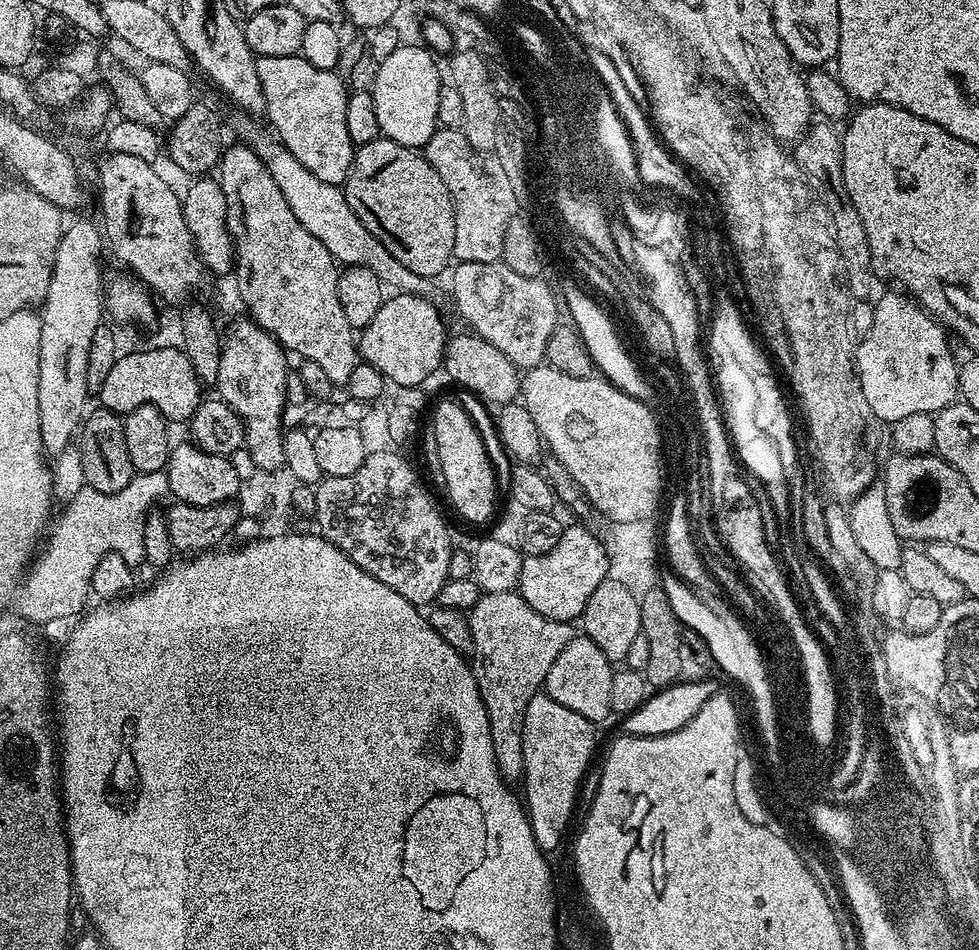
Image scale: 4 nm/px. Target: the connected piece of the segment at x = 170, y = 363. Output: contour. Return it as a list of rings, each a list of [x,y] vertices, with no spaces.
[[[179,347],[144,348],[141,352],[128,352],[117,355],[106,382],[102,382],[98,393],[99,407],[112,412],[127,414],[147,404],[153,404],[169,422],[187,422],[192,419],[194,410],[202,399],[202,385],[190,358]]]

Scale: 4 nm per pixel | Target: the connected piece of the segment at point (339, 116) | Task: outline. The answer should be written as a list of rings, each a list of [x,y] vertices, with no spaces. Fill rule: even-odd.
[[[256,56],[255,62],[258,72],[258,81],[261,82],[261,93],[265,96],[264,112],[272,123],[271,131],[287,147],[298,162],[302,162],[311,174],[317,175],[322,182],[343,185],[352,169],[354,145],[350,138],[350,130],[346,130],[346,102],[350,92],[340,80],[335,71],[318,70],[318,66],[310,66],[303,56],[283,56],[270,58]]]

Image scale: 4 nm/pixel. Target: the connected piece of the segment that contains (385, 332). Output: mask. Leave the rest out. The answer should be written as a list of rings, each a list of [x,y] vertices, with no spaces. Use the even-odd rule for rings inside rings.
[[[406,292],[392,295],[359,333],[358,356],[363,363],[377,368],[385,381],[398,387],[419,388],[423,380],[439,373],[444,363],[444,320],[431,299]]]

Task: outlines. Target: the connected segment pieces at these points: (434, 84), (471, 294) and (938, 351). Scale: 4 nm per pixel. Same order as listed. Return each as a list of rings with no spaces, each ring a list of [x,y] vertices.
[[[401,43],[384,62],[370,89],[374,98],[374,110],[378,110],[378,126],[381,137],[393,140],[407,148],[423,149],[438,127],[438,94],[442,77],[436,65],[437,57],[419,43]]]
[[[486,262],[457,263],[455,267],[451,269],[452,300],[456,303],[461,318],[469,324],[465,325],[475,335],[490,342],[490,346],[498,346],[498,350],[502,350],[502,354],[506,354],[506,358],[510,358],[510,362],[514,362],[517,369],[527,370],[535,368],[536,365],[543,365],[546,342],[550,342],[550,334],[554,334],[555,330],[552,322],[561,323],[562,320],[562,308],[554,304],[554,299],[548,295],[548,290],[543,284],[513,276],[512,272],[504,271],[504,268],[495,268]]]
[[[891,290],[874,304],[874,322],[870,330],[857,343],[854,363],[856,377],[860,379],[862,394],[870,402],[870,410],[877,421],[885,420],[888,426],[895,424],[898,418],[907,418],[909,414],[940,412],[957,399],[956,373],[958,360],[952,357],[952,348],[948,345],[949,333],[943,324],[924,311],[915,300],[899,291]]]

